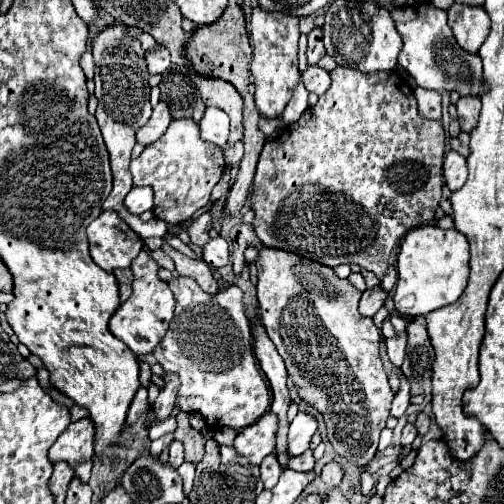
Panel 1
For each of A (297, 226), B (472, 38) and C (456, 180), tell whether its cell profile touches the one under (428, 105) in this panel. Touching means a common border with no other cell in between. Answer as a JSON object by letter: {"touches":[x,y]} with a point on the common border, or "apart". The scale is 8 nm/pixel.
{"A":{"touches":[419,111]},"B":"apart","C":"apart"}

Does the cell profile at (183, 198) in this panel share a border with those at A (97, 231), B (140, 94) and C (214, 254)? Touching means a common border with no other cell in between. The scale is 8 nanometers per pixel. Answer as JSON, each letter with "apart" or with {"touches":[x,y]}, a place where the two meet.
{"A":"apart","B":{"touches":[131,173]},"C":"apart"}

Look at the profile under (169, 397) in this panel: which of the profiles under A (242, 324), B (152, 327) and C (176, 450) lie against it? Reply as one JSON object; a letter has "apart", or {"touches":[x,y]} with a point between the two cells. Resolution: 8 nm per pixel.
{"A":{"touches":[179,385]},"B":"apart","C":"apart"}

